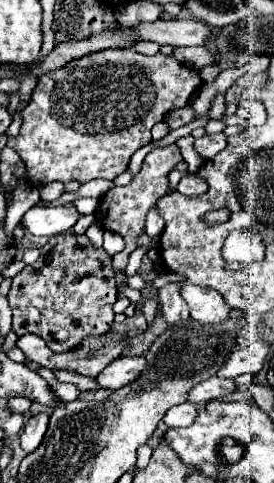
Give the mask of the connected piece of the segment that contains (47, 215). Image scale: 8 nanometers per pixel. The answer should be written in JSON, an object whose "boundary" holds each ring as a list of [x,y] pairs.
{"boundary":[[[32,206],[22,216],[22,228],[34,236],[56,236],[68,232],[76,224],[78,216],[80,212],[76,208]]]}

